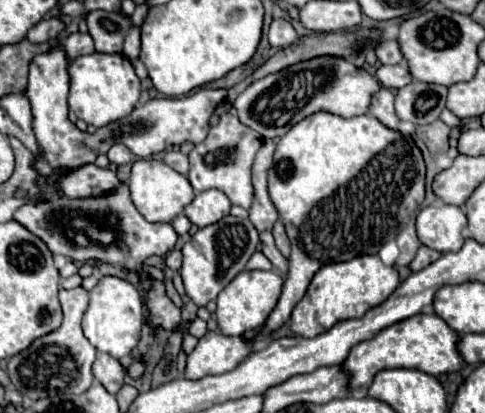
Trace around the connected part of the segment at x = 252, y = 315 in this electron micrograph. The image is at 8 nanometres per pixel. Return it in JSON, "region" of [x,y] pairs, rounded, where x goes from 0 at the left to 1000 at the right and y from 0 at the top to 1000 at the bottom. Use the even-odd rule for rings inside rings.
{"region":[[[515,654],[515,659],[495,659],[462,702],[449,712],[449,746],[445,746],[445,775],[449,794],[462,814],[499,814],[503,804],[515,804],[524,794],[536,794],[557,755],[565,751],[577,702],[581,702],[581,668],[561,659],[561,654]]]}

